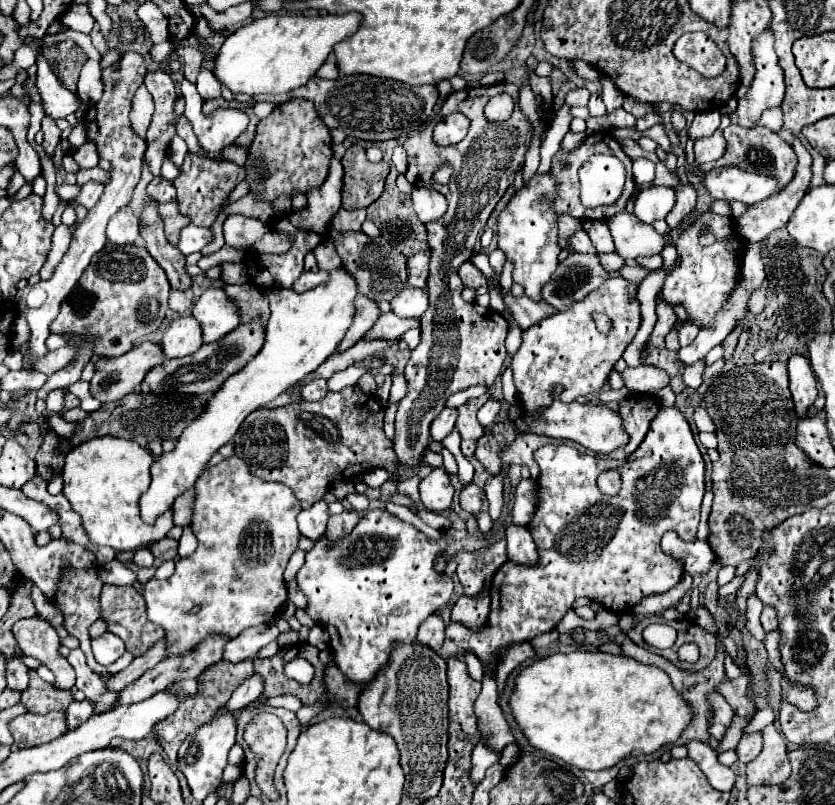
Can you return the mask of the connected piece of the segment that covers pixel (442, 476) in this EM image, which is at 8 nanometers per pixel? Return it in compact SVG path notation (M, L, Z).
M432 469L420 481L420 499L428 511L440 513L452 505L454 487L450 485L450 477L444 469Z

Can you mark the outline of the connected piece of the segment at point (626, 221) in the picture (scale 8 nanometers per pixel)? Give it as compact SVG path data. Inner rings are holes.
M626 211L610 217L608 227L616 243L616 253L622 259L660 255L666 245L664 237L656 233L652 225L642 223L636 215Z

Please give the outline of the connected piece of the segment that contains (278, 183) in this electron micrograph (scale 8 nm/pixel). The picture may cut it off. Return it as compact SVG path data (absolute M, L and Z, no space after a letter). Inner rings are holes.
M290 99L276 105L266 119L260 119L254 141L248 147L248 159L244 163L246 181L258 199L274 203L280 195L292 197L294 193L308 193L320 187L328 175L330 159L330 131L320 121L312 101Z

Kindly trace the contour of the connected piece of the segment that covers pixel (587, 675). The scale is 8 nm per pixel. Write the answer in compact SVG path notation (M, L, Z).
M602 651L554 653L534 661L516 677L510 707L530 745L582 771L610 769L630 755L652 755L660 747L676 743L694 719L692 705L688 705L682 693L672 687L670 677L662 669Z

